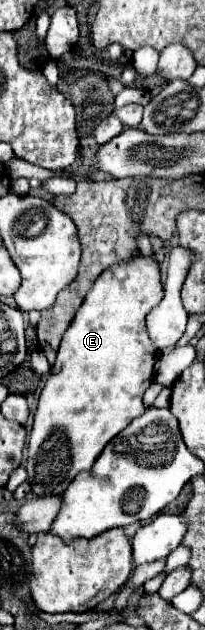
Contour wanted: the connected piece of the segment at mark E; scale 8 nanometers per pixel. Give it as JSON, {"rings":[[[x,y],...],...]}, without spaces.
{"rings":[[[143,255],[109,267],[89,289],[83,305],[79,307],[75,319],[65,331],[65,337],[61,339],[57,361],[41,391],[33,417],[25,465],[31,493],[39,497],[61,495],[77,473],[91,469],[97,455],[101,455],[103,447],[117,433],[121,433],[135,417],[145,413],[143,393],[151,385],[153,363],[157,355],[157,349],[151,345],[145,329],[145,317],[161,301],[161,297],[163,285],[159,263],[155,259],[143,259]]]}

